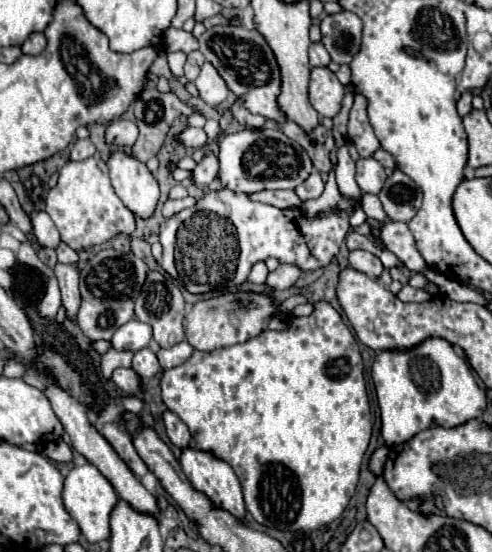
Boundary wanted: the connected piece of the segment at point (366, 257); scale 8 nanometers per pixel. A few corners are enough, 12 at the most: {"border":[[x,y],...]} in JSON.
{"border":[[362,249],[350,251],[356,271],[378,279],[384,269],[380,259]]}

